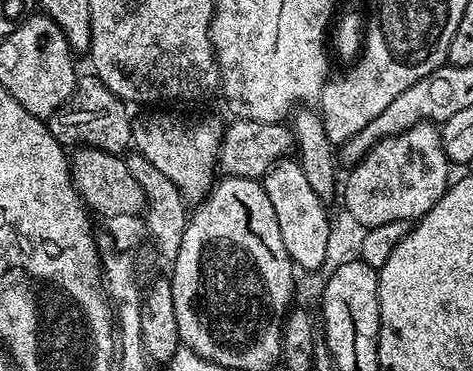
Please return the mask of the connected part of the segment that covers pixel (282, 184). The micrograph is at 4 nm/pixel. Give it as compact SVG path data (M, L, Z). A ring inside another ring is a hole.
M298 159L278 160L261 183L265 194L269 194L273 214L277 214L277 226L292 264L302 271L303 268L307 272L317 271L331 252L331 220L327 217L328 209L305 179L305 170L299 165Z

